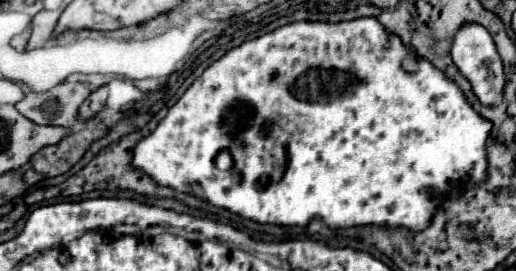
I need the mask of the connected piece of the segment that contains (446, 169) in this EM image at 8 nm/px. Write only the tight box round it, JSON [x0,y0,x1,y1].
[133,18,491,230]

